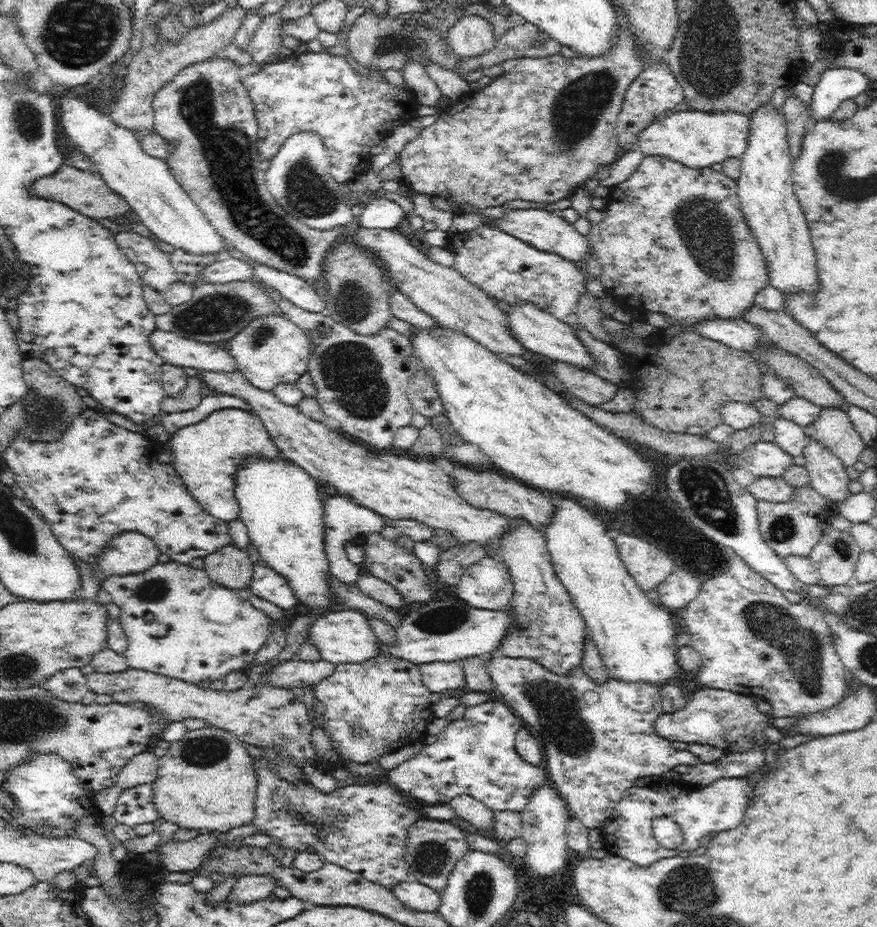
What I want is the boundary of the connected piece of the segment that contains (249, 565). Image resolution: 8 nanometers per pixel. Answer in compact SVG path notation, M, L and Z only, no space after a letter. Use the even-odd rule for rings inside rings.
M231 543L208 554L203 560L203 569L211 580L229 589L247 591L255 563L250 561L245 549Z

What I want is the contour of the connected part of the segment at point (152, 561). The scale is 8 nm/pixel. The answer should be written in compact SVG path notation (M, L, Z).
M128 531L113 536L110 547L91 566L93 575L102 581L108 576L136 574L158 564L160 549L145 534Z

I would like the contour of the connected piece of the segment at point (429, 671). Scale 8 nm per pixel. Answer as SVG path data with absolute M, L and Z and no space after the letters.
M435 661L420 665L419 668L422 681L431 693L455 690L466 685L463 664L460 661Z

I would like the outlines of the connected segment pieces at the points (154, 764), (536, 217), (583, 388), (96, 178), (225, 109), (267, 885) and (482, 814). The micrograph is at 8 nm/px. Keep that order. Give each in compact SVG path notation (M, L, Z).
M152 750L136 754L117 774L115 785L124 791L139 785L152 784L156 780L158 767L159 758Z
M536 208L510 210L503 217L487 220L487 222L491 223L494 229L502 230L511 236L516 236L516 238L537 250L559 254L572 262L582 262L582 260L587 258L587 254L591 250L587 236L579 234L573 224L558 216L556 212L551 213L547 212L547 210Z
M555 361L555 364L546 370L560 379L576 398L591 405L612 400L619 390L613 382L598 376L594 369L578 368L566 362Z
M66 162L54 175L40 178L30 190L34 198L62 202L78 213L107 224L133 218L130 204L104 183L98 171L79 170L72 167L69 162Z
M217 57L182 68L153 98L153 130L169 144L173 144L173 149L165 160L170 165L172 175L231 247L254 262L298 275L311 282L323 274L327 253L335 244L344 240L345 235L349 239L354 234L356 225L348 224L328 231L315 230L288 214L270 195L265 172L260 168L262 156L257 147L258 121L252 99L248 91L244 90L242 76L239 63Z
M246 874L235 880L229 900L238 904L258 902L273 894L272 890L275 886L277 886L275 878L269 874Z
M459 795L452 798L449 804L456 816L470 822L478 830L486 830L486 834L492 833L494 813L483 802L469 795Z

